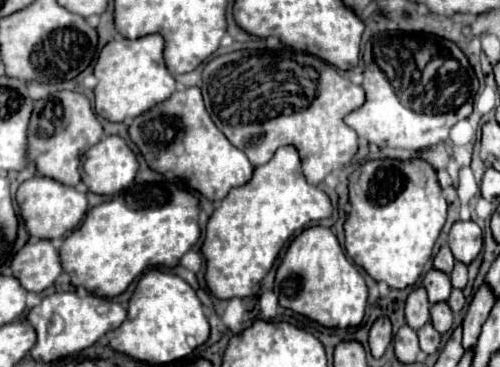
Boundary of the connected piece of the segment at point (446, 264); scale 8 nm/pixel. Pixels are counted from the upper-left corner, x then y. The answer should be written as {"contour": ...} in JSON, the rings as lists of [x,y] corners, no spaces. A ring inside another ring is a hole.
{"contour":[[[441,245],[439,253],[435,255],[433,267],[435,267],[435,269],[441,269],[443,273],[451,273],[451,269],[453,269],[453,263],[455,263],[455,259],[453,259],[453,253],[451,253],[451,249],[449,249],[447,245]]]}

